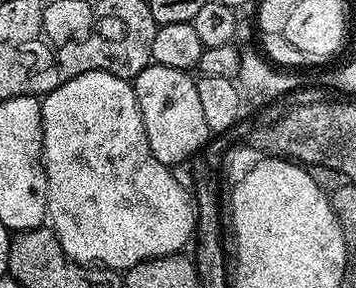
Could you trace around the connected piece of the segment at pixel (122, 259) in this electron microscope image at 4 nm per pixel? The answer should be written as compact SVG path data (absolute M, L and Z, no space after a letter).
M89 71L69 79L69 83L61 83L51 93L42 98L43 106L43 170L47 180L47 215L50 228L55 230L55 237L61 243L65 255L84 265L98 265L104 269L126 271L137 263L148 261L154 257L164 257L170 253L178 253L188 248L189 242L195 236L195 203L188 186L174 177L168 166L162 165L149 151L149 139L145 131L145 123L141 119L139 104L135 98L134 84L126 77L109 75L105 71Z

